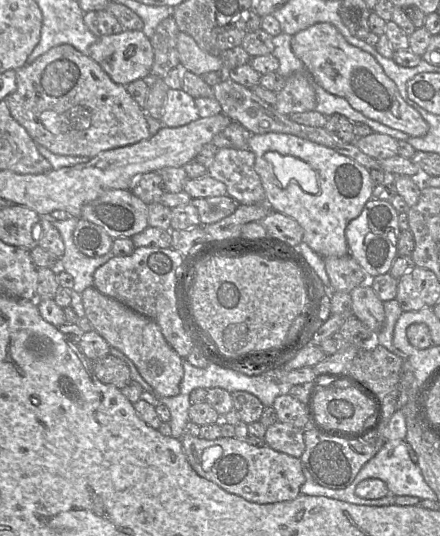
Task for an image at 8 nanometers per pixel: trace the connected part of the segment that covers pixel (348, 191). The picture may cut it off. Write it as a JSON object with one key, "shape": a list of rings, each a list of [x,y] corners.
{"shape":[[[274,132],[266,134],[251,134],[248,141],[248,149],[250,149],[255,155],[255,170],[259,175],[262,182],[262,186],[264,188],[266,203],[273,211],[285,214],[298,222],[298,224],[303,229],[303,243],[323,258],[343,257],[348,255],[350,251],[345,234],[346,227],[353,219],[360,215],[365,204],[373,198],[374,185],[370,177],[370,170],[353,160],[352,158],[339,154],[331,148],[300,138],[292,134]]]}

